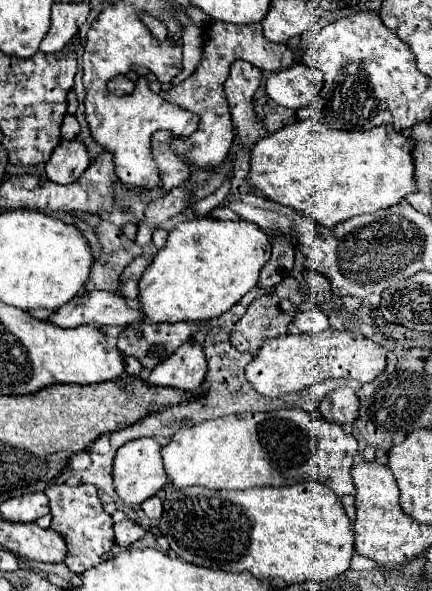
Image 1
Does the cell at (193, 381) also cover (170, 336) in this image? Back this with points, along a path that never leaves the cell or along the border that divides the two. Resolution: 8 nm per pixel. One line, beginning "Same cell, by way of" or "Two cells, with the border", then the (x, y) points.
Two cells, with the border (147, 373), (150, 373), (169, 355), (174, 354), (179, 347), (183, 346), (183, 343), (190, 341), (193, 337), (197, 337)

